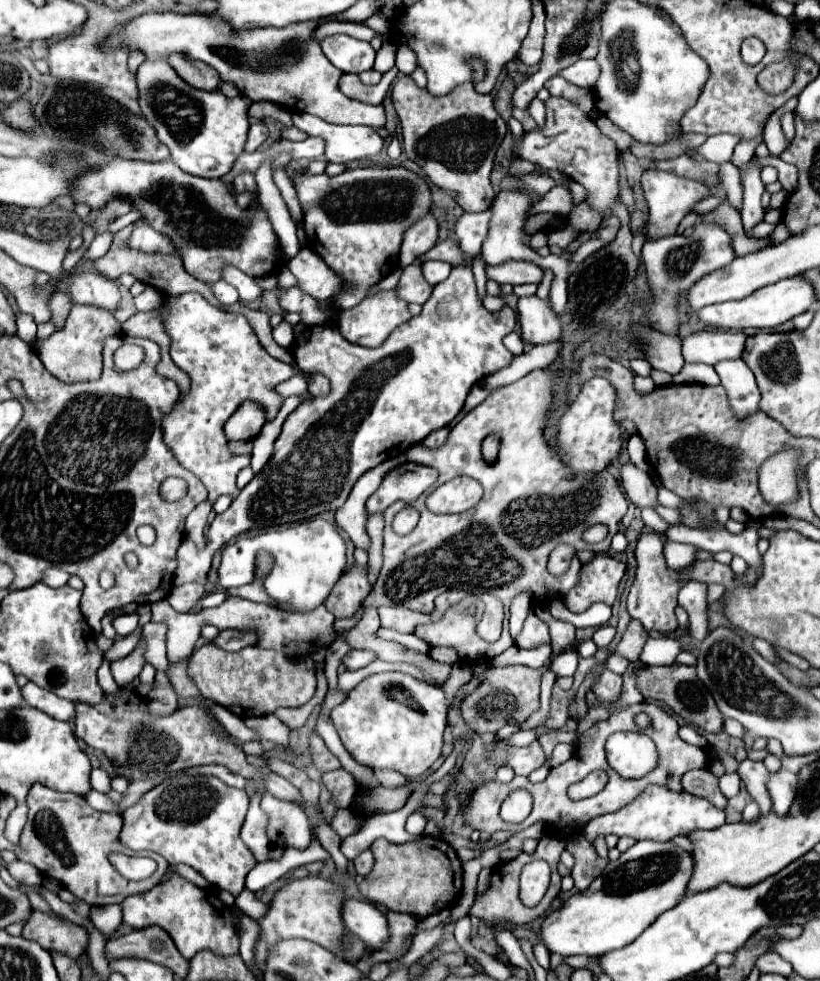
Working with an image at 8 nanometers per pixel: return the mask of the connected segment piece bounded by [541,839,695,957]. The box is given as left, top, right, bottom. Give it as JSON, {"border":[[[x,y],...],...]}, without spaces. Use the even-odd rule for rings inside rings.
{"border":[[[643,839],[637,841],[629,851],[621,853],[617,861],[611,861],[607,865],[607,873],[603,877],[597,877],[593,885],[571,899],[563,903],[559,911],[553,911],[541,925],[541,941],[547,945],[551,953],[559,953],[563,957],[567,955],[589,955],[589,957],[601,957],[609,951],[621,949],[629,943],[633,943],[655,919],[677,905],[687,895],[687,883],[693,875],[695,861],[689,851],[683,851],[671,841],[651,841]]]}

